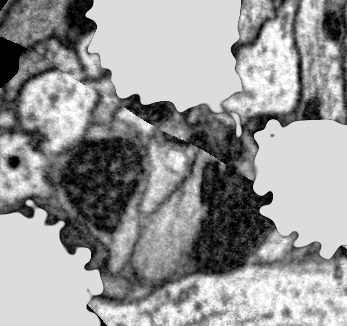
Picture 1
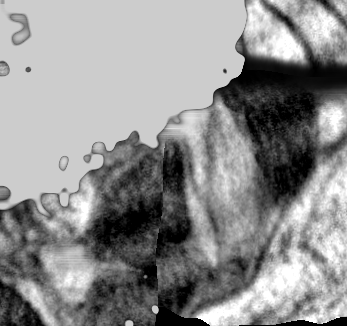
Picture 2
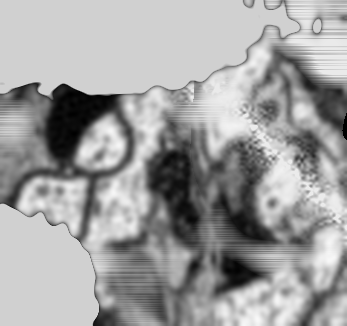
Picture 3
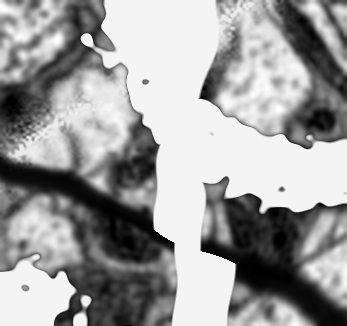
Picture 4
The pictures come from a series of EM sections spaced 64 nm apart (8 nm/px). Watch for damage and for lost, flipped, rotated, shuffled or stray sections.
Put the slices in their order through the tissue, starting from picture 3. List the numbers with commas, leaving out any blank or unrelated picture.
3, 4, 1, 2

